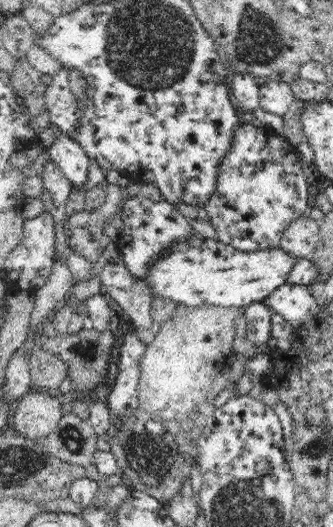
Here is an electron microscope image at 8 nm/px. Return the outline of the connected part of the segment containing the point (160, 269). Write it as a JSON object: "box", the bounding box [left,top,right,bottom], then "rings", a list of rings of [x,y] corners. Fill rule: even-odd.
{"box":[144,233,298,310],"rings":[[[194,233],[188,240],[174,244],[170,254],[162,255],[152,263],[144,281],[152,287],[154,296],[169,298],[179,305],[210,304],[216,307],[237,307],[242,310],[249,304],[264,301],[274,290],[288,283],[292,268],[298,264],[297,260],[294,255],[281,249],[241,252],[221,241],[208,240]]]}

